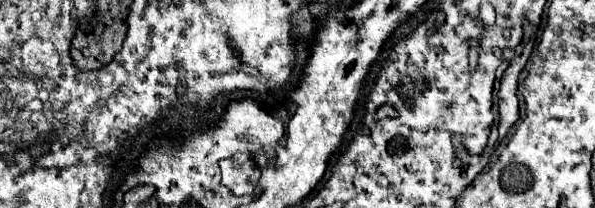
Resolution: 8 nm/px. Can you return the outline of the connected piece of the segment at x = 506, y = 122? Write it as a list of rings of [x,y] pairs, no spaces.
[[[535,35],[525,44],[523,52],[511,60],[509,67],[501,78],[498,92],[500,113],[499,140],[507,135],[511,127],[520,118],[517,98],[518,78],[533,51],[534,42]]]

